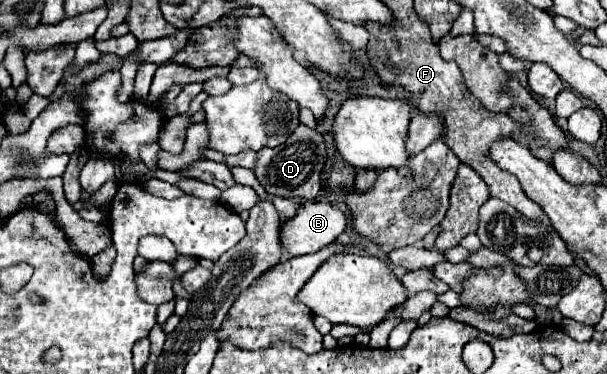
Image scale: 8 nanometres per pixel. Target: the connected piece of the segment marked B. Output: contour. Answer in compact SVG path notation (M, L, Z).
M305 202L295 218L281 224L281 244L289 256L321 250L347 230L349 218L329 202Z

